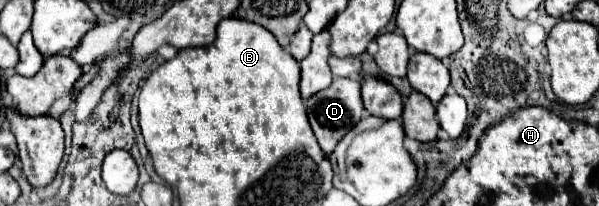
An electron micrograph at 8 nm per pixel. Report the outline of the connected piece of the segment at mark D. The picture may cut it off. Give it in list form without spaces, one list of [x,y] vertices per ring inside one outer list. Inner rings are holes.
[[[334,79],[328,89],[312,95],[306,101],[306,109],[308,109],[310,127],[320,143],[320,149],[324,151],[324,155],[330,155],[334,151],[336,143],[360,121],[360,117],[364,113],[364,105],[360,99],[360,83],[352,81],[352,79]]]

